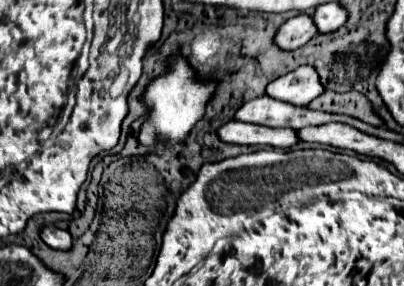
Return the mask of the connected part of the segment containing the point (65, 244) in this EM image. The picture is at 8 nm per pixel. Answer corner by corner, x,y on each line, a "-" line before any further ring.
52,226
42,228
42,240
44,240
50,248
56,248
56,250
70,250
70,248
74,246
74,240
72,240
72,236
70,236
68,230
52,228

